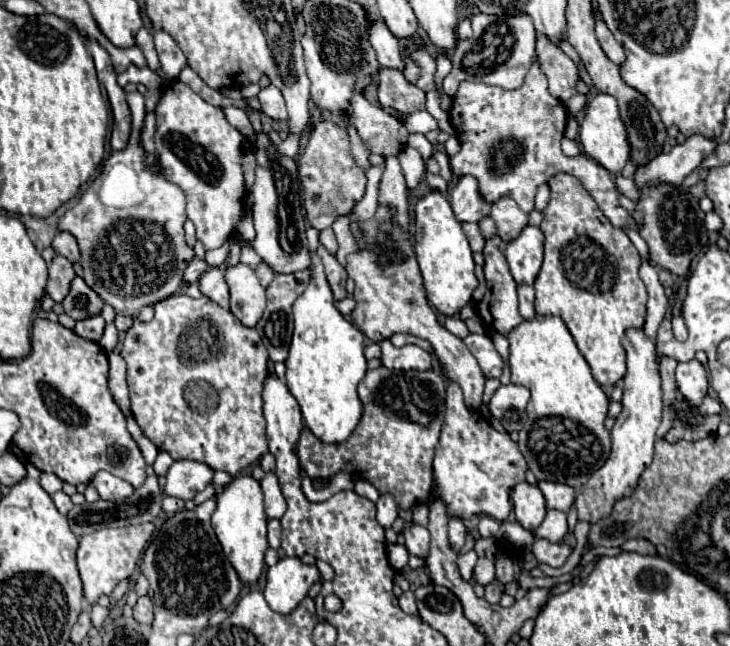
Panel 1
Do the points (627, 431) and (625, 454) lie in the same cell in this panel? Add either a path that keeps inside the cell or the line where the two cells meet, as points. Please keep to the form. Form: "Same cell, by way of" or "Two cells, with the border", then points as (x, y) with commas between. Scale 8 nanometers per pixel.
Same cell, by way of (624, 443)

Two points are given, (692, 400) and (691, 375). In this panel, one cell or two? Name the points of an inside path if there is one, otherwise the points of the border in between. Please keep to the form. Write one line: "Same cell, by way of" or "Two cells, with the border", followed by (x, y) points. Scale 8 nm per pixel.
Same cell, by way of (691, 388)

